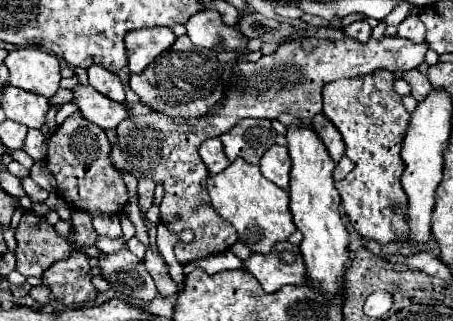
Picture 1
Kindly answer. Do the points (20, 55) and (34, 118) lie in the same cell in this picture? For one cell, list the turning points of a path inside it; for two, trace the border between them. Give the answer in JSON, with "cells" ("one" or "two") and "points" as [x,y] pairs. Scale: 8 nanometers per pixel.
{"cells":"two","points":[[8,85],[20,88],[21,90],[27,90],[27,92],[40,94],[49,99]]}

